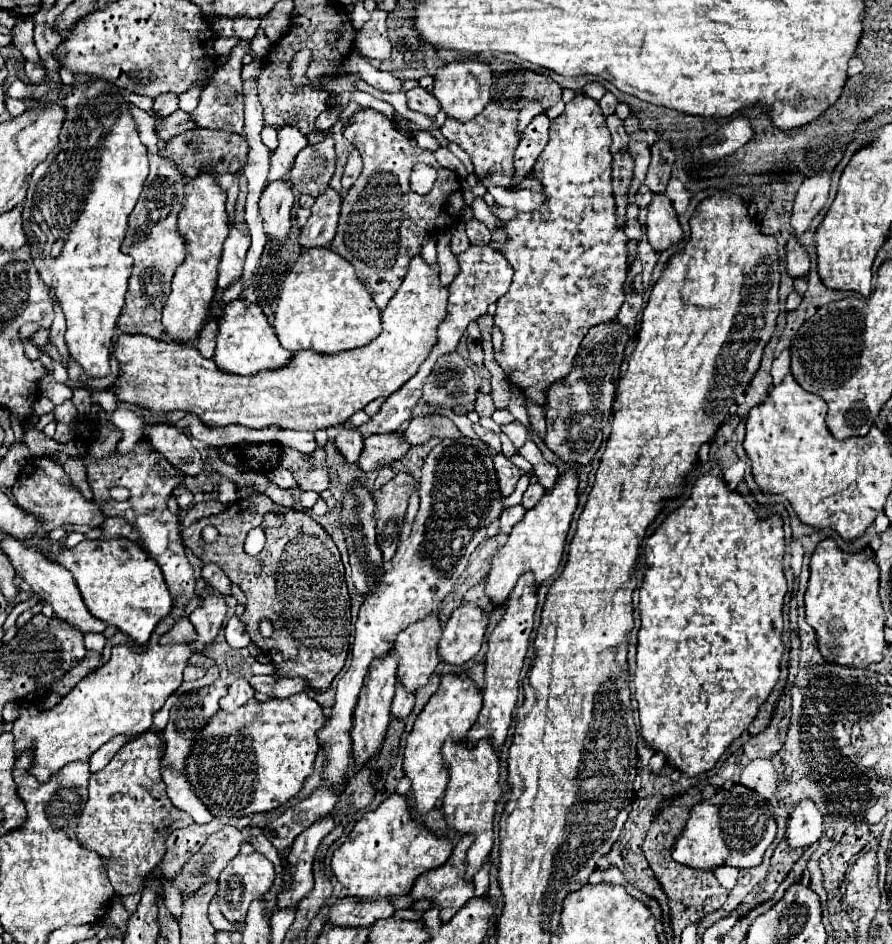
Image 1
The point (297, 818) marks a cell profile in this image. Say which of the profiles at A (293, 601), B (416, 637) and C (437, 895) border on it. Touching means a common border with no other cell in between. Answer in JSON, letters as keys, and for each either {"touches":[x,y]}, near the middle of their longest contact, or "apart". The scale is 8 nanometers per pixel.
{"A":{"touches":[350,643]},"B":{"touches":[411,623]},"C":"apart"}

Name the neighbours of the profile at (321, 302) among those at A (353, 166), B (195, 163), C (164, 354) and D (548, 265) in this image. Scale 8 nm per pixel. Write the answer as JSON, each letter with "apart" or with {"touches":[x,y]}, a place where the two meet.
{"A":"apart","B":"apart","C":{"touches":[344,349]},"D":"apart"}

